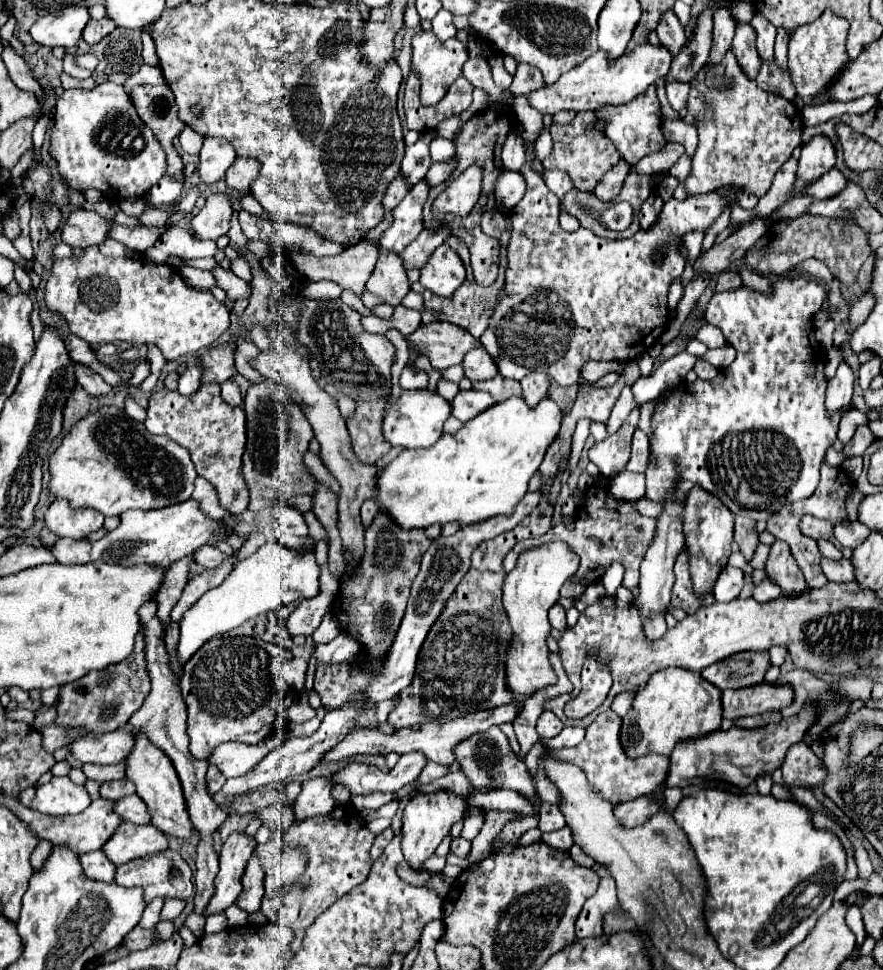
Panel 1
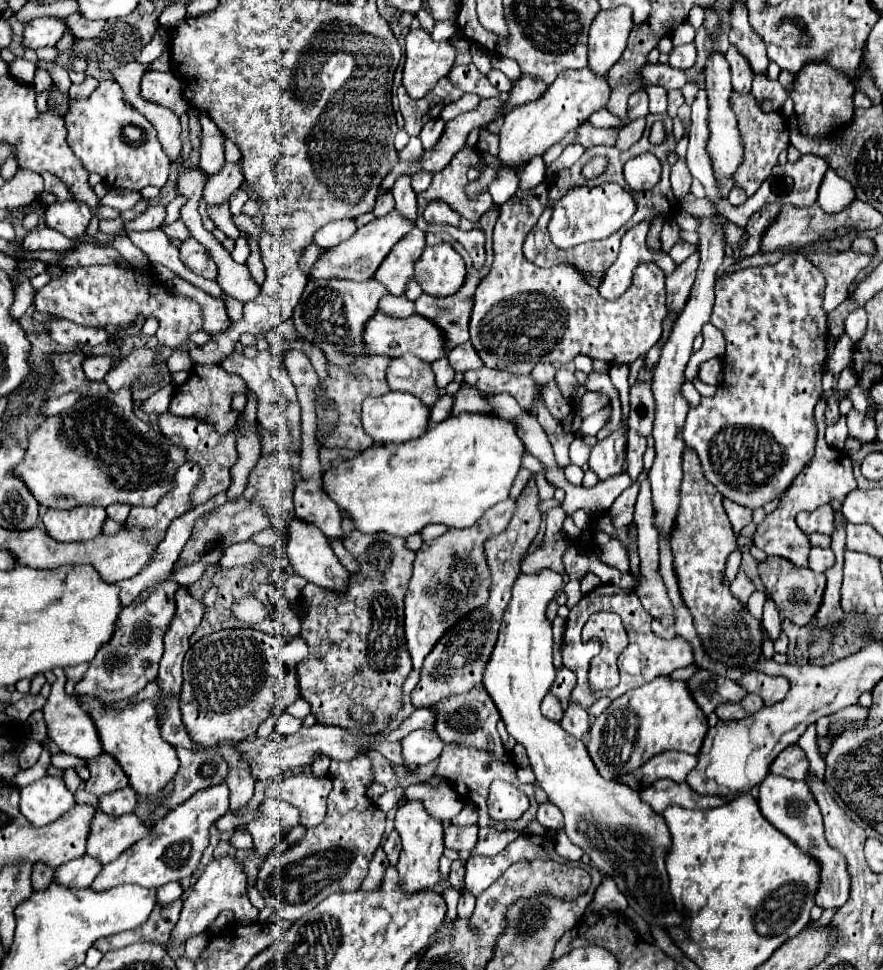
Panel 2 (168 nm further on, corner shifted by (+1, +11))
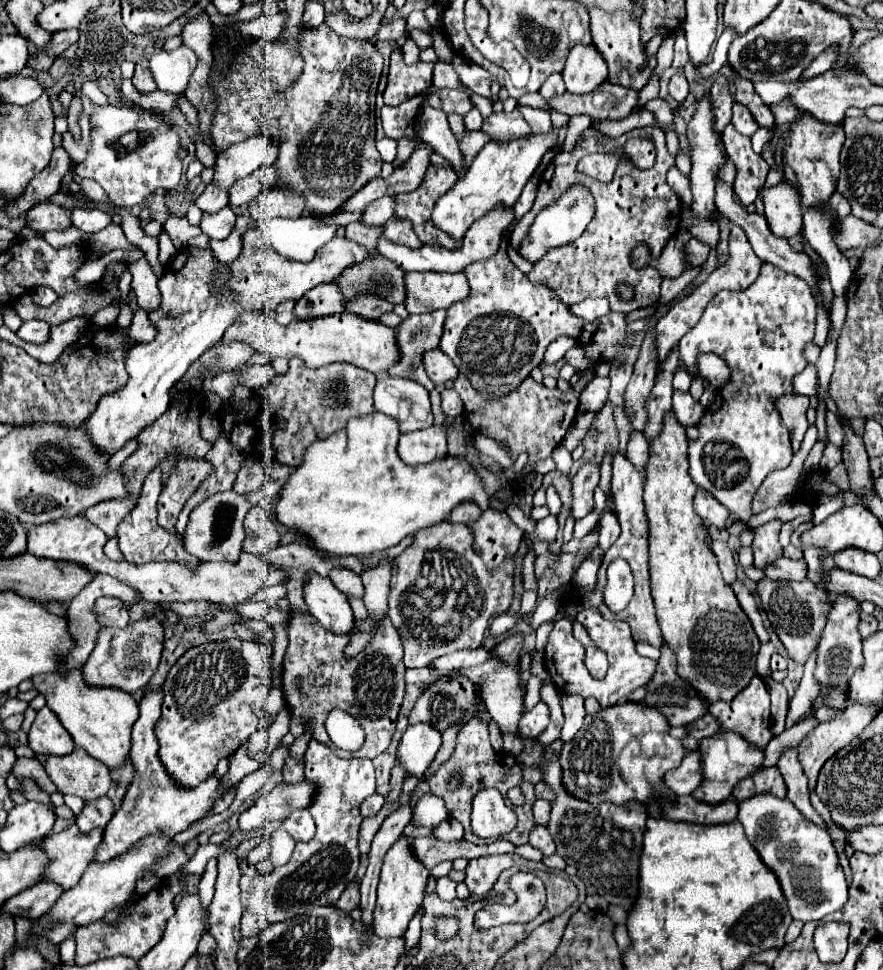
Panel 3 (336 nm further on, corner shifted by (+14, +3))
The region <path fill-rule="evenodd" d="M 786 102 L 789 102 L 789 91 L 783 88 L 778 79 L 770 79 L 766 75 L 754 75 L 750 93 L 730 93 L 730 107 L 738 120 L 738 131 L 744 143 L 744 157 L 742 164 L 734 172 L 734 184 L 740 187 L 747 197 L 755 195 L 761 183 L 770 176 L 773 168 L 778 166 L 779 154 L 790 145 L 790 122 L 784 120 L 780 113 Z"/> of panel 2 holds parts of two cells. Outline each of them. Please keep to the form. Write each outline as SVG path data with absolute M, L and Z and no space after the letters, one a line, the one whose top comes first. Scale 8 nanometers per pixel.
M754 75L750 93L764 110L781 111L784 103L789 102L789 91L778 79L770 79L766 75Z
M735 91L730 93L730 107L738 120L738 131L744 143L742 164L734 172L734 184L740 187L747 197L755 195L761 183L770 176L773 168L778 166L778 156L790 145L790 122L784 120L780 111L761 109L760 103L752 93L741 95Z

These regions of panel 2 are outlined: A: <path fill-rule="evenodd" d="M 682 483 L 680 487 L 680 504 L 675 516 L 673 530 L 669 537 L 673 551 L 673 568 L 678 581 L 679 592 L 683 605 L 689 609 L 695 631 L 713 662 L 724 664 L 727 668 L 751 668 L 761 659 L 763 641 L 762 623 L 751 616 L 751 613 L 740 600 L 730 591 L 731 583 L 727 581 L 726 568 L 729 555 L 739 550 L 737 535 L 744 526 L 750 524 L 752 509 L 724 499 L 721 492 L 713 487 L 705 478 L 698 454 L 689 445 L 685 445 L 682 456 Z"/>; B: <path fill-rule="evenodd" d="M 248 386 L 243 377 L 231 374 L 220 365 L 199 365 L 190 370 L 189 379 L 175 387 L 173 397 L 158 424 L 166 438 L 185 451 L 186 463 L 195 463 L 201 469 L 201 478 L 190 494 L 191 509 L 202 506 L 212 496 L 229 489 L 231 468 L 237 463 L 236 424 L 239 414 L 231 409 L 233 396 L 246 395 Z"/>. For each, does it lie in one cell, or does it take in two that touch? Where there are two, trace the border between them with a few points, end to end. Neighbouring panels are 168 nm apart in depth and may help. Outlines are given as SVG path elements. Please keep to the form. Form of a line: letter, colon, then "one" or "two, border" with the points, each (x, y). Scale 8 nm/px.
A: two, border (723, 498), (722, 508), (736, 535)
B: two, border (168, 412), (174, 415), (204, 420), (224, 434), (233, 429)

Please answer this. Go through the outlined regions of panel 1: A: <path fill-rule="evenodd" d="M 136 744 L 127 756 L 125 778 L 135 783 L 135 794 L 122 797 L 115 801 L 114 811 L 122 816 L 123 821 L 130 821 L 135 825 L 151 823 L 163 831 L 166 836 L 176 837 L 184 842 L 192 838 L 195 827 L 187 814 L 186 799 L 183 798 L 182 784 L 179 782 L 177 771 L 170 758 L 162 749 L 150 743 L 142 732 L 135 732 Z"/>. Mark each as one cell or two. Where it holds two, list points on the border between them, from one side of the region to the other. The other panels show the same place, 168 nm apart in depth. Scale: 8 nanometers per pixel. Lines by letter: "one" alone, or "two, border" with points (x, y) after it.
A: two, border (135, 794), (145, 804), (151, 821)

